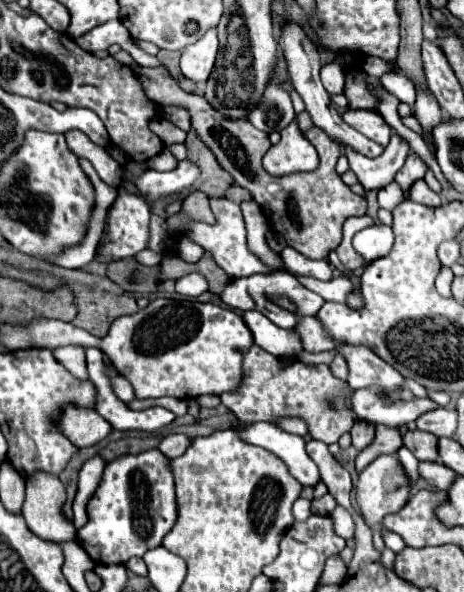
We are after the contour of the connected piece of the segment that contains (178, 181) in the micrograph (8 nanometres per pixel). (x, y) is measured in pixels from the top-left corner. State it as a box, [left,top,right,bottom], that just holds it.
[123,158,201,204]

